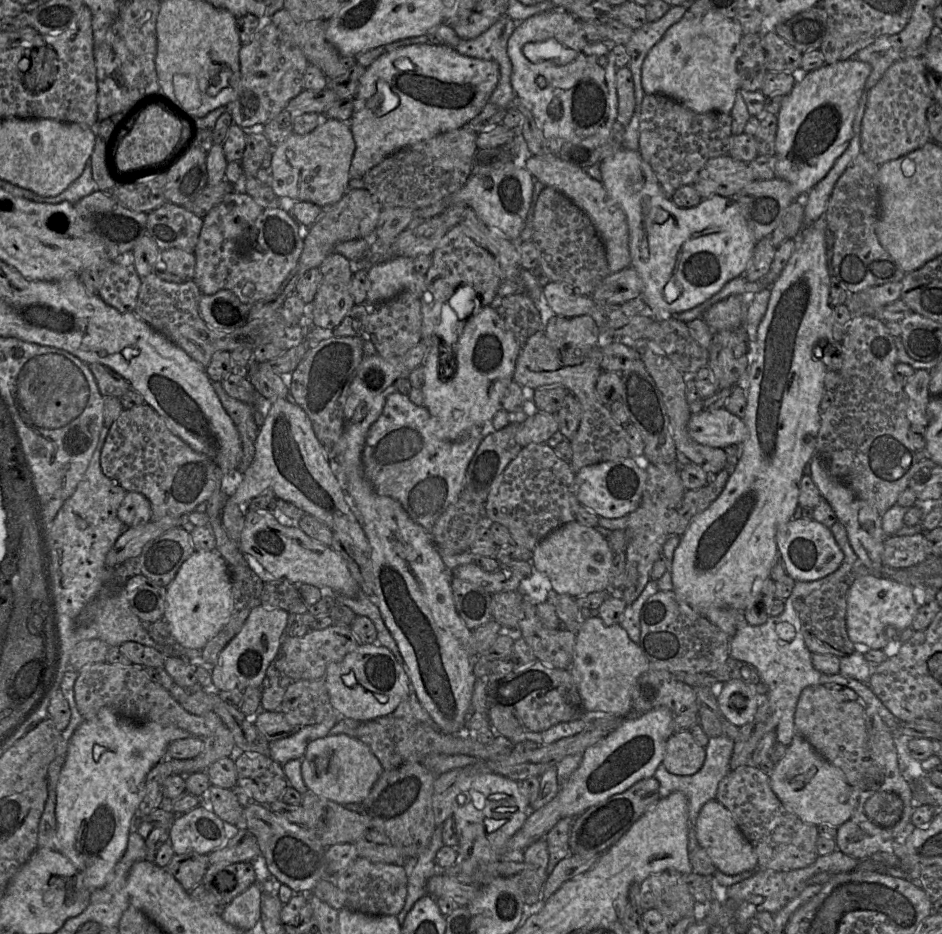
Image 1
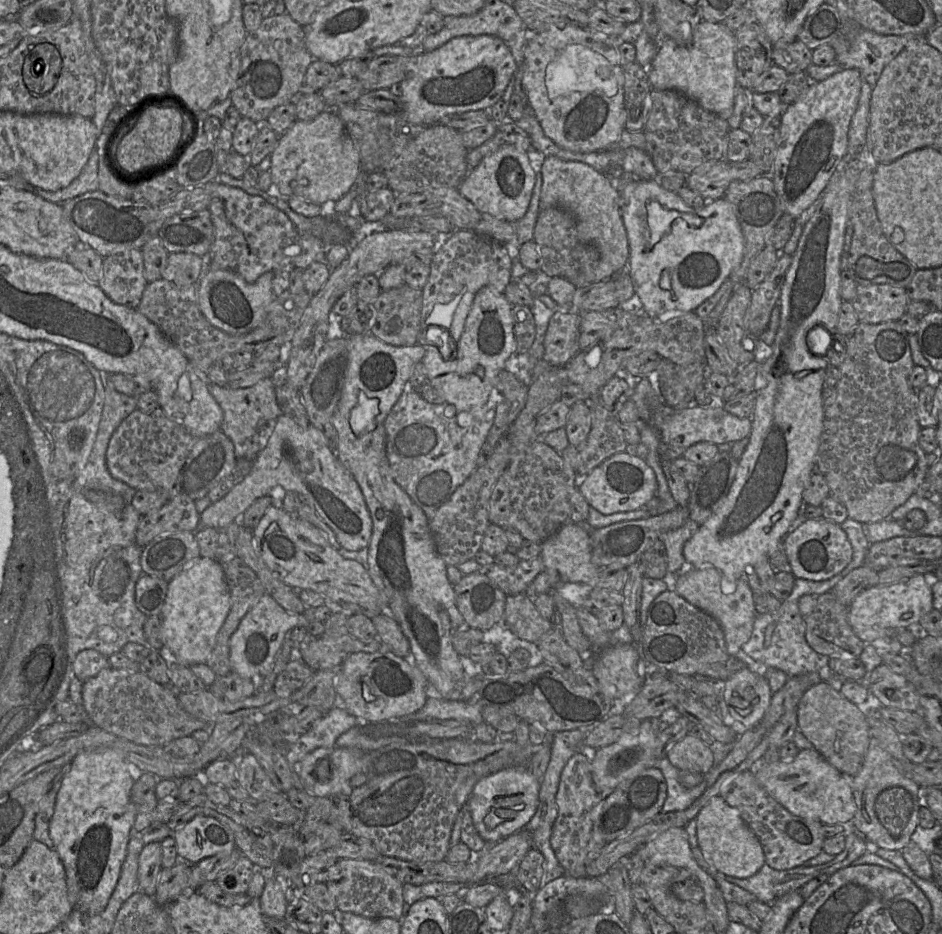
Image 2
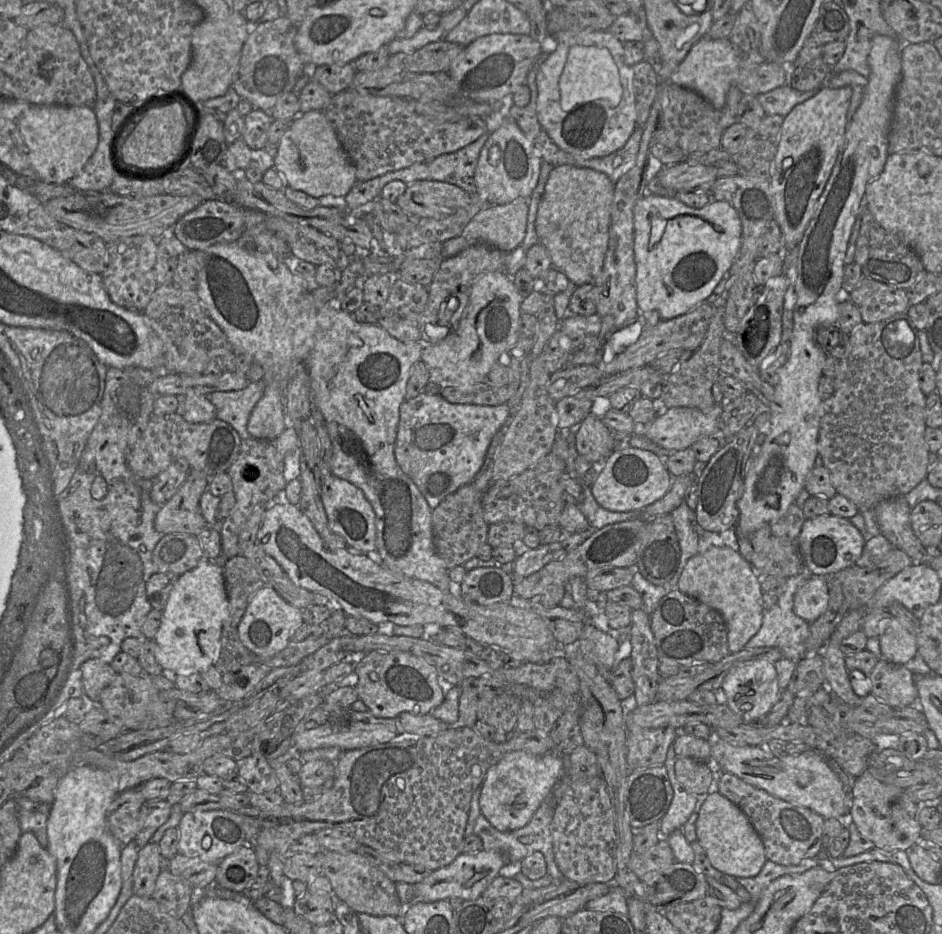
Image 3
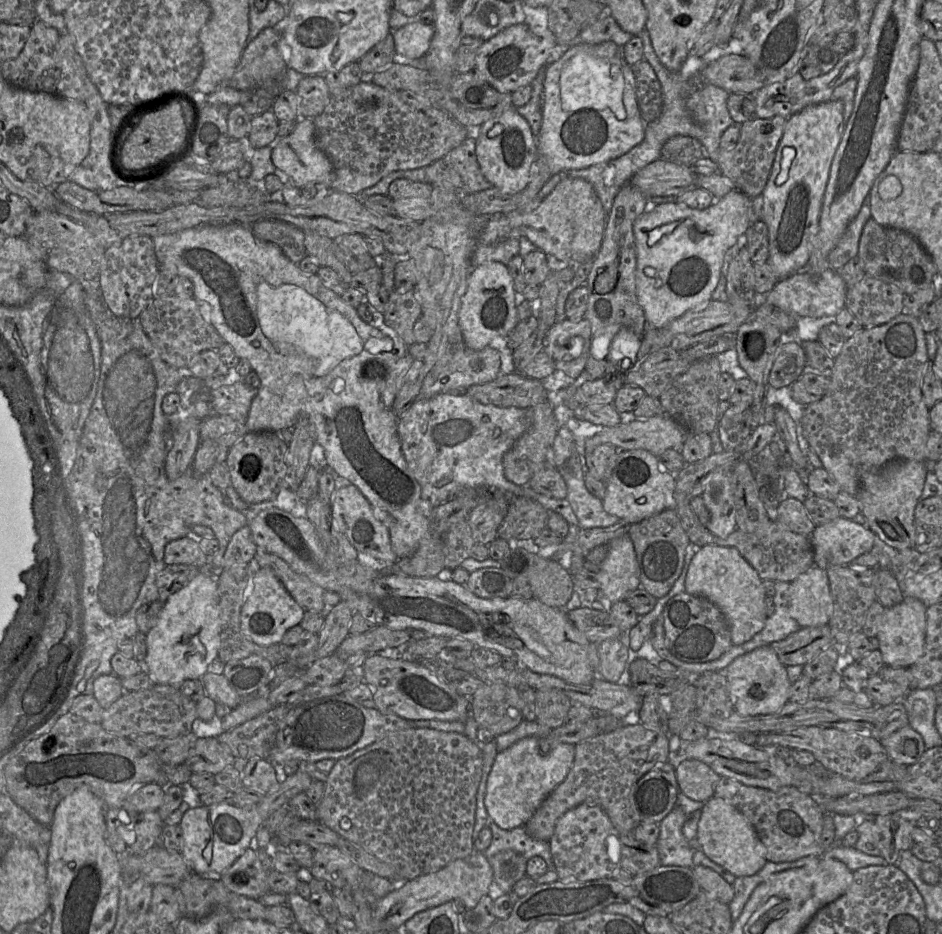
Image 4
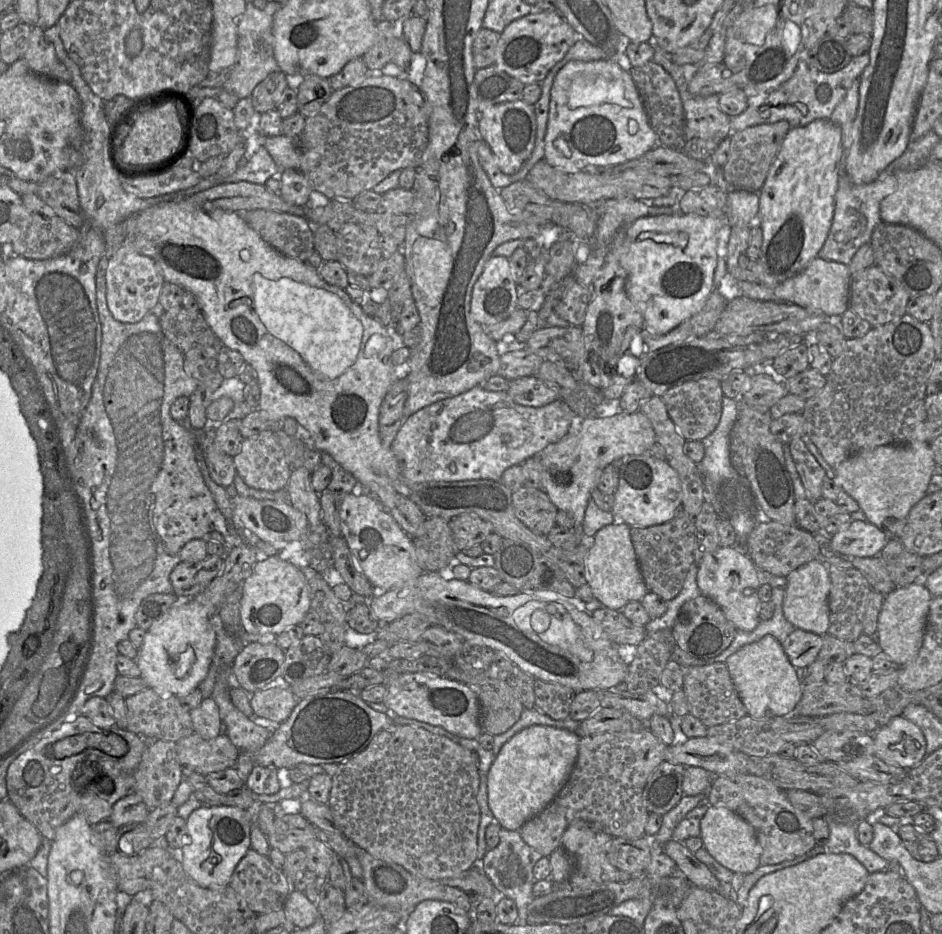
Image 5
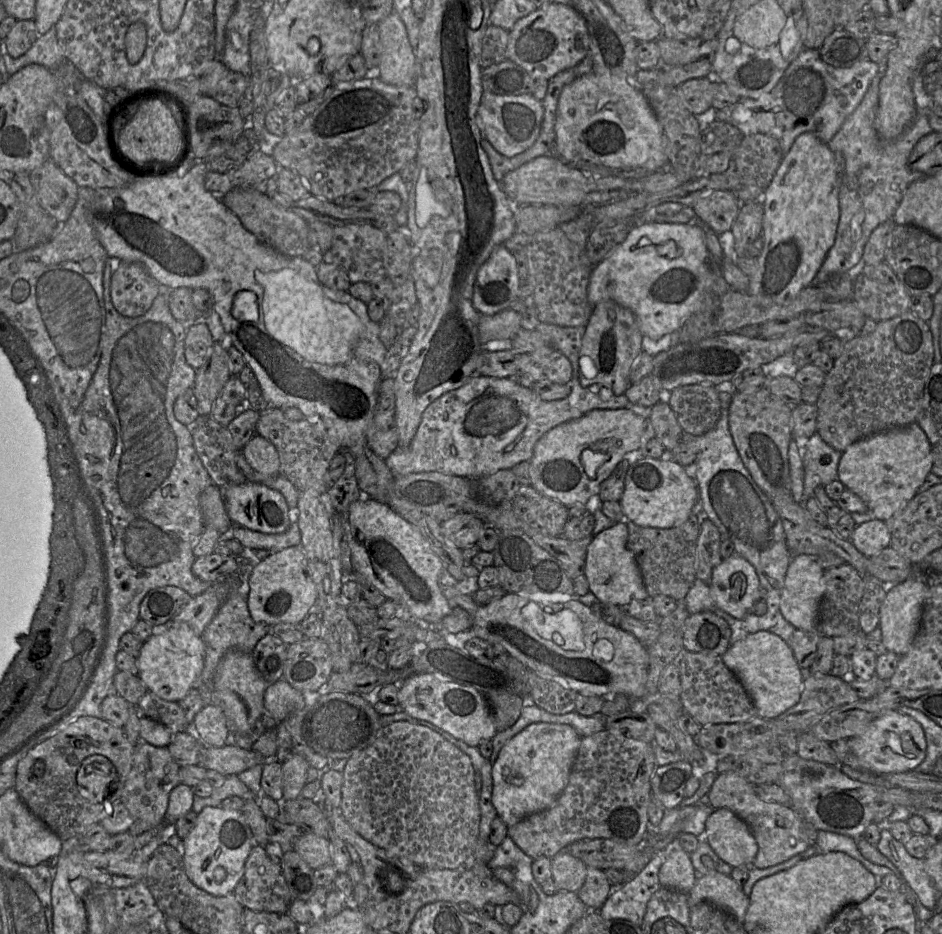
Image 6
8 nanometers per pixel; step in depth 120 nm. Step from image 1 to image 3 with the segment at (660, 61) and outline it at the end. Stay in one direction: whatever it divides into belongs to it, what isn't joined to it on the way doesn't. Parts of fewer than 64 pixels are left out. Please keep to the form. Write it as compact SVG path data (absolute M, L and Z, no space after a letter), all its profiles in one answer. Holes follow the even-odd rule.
M704 36L691 47L669 82L696 92L720 111L726 103L728 90L733 85L737 71L738 63L732 42L728 38L711 39Z

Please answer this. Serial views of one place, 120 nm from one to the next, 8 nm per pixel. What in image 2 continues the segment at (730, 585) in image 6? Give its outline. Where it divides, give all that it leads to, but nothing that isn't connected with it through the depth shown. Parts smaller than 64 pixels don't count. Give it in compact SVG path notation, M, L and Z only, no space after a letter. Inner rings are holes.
M716 568L687 570L678 578L676 592L719 622L724 632L728 654L735 656L752 635L757 616L755 599L745 574L737 581L736 589L731 594L722 591L722 579L722 574Z

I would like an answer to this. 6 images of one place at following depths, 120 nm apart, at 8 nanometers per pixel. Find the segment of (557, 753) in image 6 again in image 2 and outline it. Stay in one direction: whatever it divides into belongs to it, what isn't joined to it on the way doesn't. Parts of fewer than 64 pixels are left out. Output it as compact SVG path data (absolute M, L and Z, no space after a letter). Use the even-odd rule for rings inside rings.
M527 766L504 768L481 778L468 799L473 825L481 838L493 844L524 829L537 811L539 790L540 781Z

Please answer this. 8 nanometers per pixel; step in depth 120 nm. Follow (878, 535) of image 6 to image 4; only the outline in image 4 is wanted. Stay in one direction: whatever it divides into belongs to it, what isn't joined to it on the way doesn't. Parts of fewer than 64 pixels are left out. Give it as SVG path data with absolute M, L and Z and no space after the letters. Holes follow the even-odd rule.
M843 517L816 526L809 537L814 565L821 569L847 566L874 547L875 534L869 527Z

